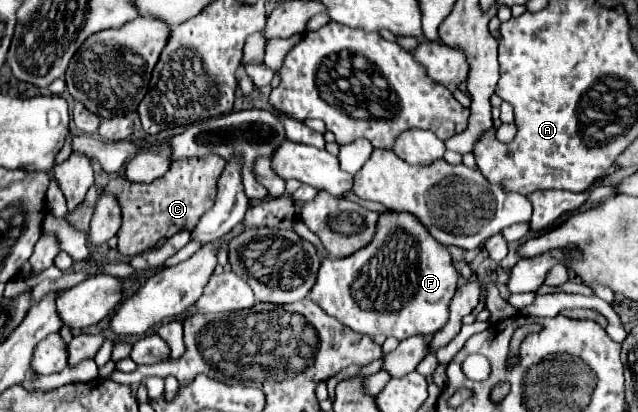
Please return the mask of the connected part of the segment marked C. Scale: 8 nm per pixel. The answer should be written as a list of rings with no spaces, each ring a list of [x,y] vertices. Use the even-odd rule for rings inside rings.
[[[217,154],[203,158],[183,158],[169,166],[167,174],[151,184],[133,184],[118,176],[104,188],[117,198],[121,206],[123,224],[117,232],[119,252],[123,256],[137,256],[151,250],[161,238],[171,238],[181,230],[193,230],[203,212],[207,212],[217,198],[217,180],[225,168],[225,160]]]

